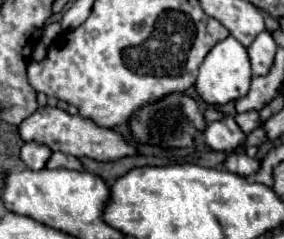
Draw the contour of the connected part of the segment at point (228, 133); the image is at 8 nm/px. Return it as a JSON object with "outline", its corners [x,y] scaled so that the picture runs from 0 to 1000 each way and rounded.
{"outline":[[[796,481],[789,498],[725,523],[718,590],[754,632],[824,632],[838,607],[852,607],[859,556],[831,523],[824,490]]]}

